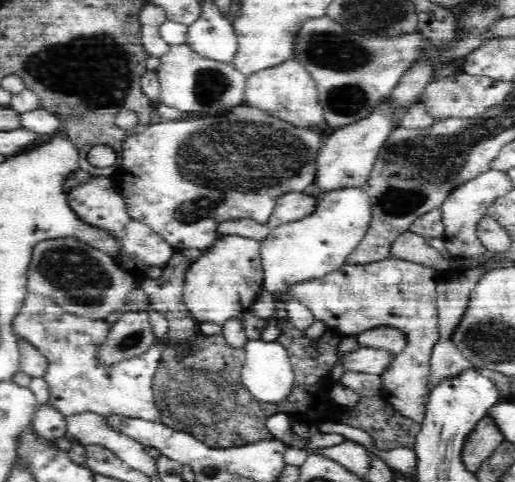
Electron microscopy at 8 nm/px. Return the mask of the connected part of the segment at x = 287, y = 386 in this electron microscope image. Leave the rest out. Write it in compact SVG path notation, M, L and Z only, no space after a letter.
M261 339L248 340L243 347L245 363L241 372L242 382L245 388L258 401L276 403L285 400L291 393L295 383L295 372L290 362L290 352L281 343L276 341L267 342Z

